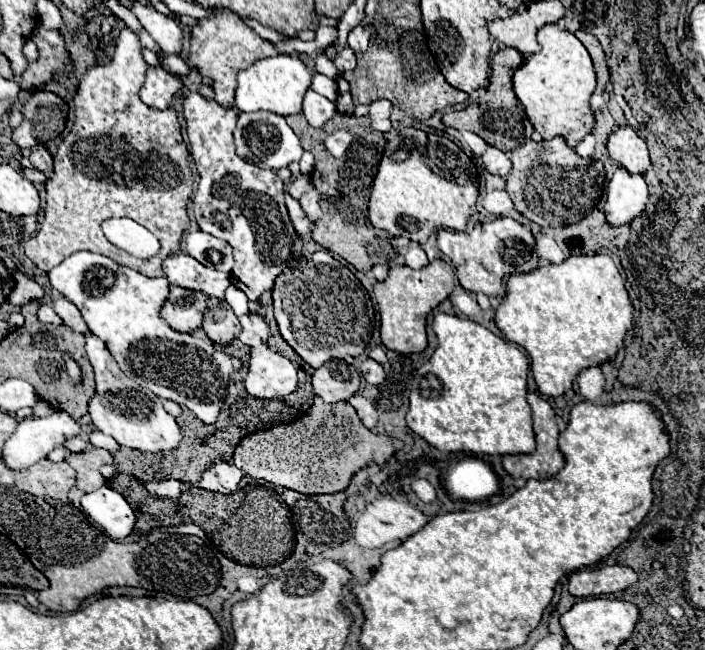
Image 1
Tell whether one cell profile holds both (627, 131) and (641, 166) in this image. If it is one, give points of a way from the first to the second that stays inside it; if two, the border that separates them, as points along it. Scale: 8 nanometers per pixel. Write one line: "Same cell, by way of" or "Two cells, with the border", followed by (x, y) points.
Same cell, by way of (627, 149)

